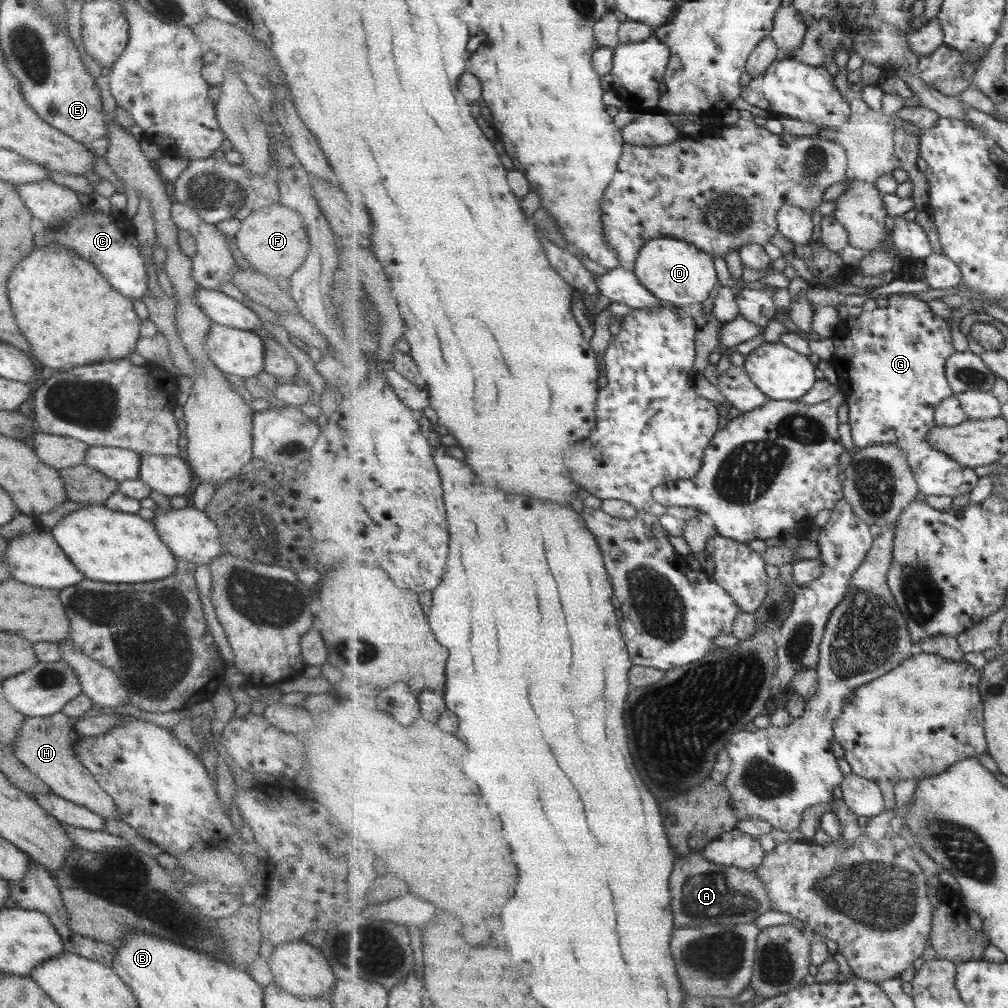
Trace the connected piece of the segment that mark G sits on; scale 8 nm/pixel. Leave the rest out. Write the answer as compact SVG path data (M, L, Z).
M894 293L887 297L886 307L862 311L857 318L849 316L842 321L832 339L835 345L832 364L839 377L841 392L846 396L854 446L862 449L895 443L901 447L907 453L920 491L927 496L953 498L975 490L979 484L975 470L937 450L928 439L928 434L936 427L937 407L956 394L946 375L947 361L957 352L949 324L913 293Z

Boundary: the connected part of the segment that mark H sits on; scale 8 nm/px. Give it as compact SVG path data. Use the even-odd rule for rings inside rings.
M61 711L45 717L27 717L20 726L14 741L10 744L13 756L23 763L27 770L44 782L52 794L69 800L104 819L118 820L113 799L101 790L91 773L75 758L70 747L69 733L74 719Z

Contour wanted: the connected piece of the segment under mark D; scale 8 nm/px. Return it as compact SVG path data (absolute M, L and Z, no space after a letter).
M661 237L645 243L640 250L634 271L641 284L659 300L663 300L669 306L694 310L701 307L711 296L711 292L716 290L718 281L713 257L688 241L677 240L676 237Z

